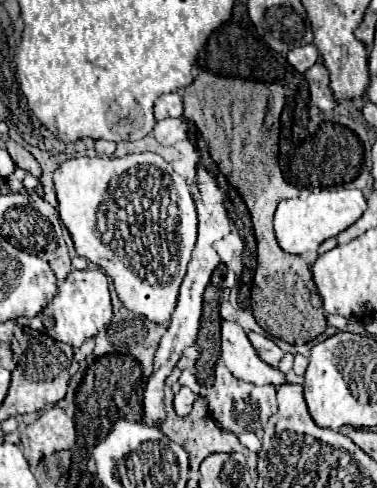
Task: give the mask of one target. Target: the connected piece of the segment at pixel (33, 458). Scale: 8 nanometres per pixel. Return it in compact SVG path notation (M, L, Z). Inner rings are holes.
M53 406L37 422L25 428L21 442L25 458L31 470L35 470L43 456L75 448L75 424L63 408Z

